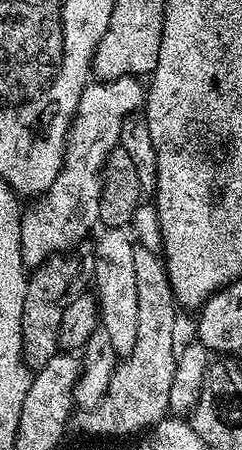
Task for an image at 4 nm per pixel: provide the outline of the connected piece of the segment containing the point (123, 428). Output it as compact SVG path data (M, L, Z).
M135 245L136 284L138 285L138 307L140 328L136 332L136 344L128 356L117 363L111 378L110 390L98 406L90 410L79 409L73 415L73 429L86 434L134 434L155 426L169 411L169 388L177 360L173 352L172 324L176 321L176 299L170 288L163 259L155 251Z

